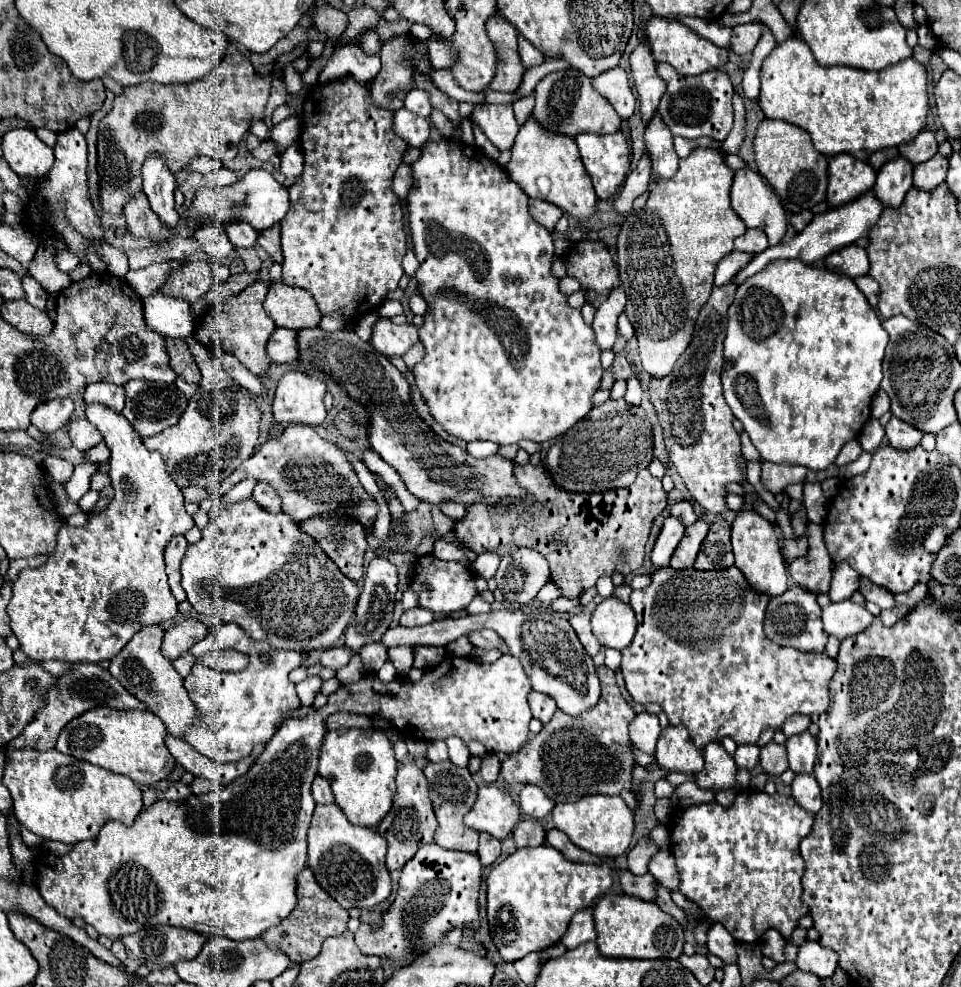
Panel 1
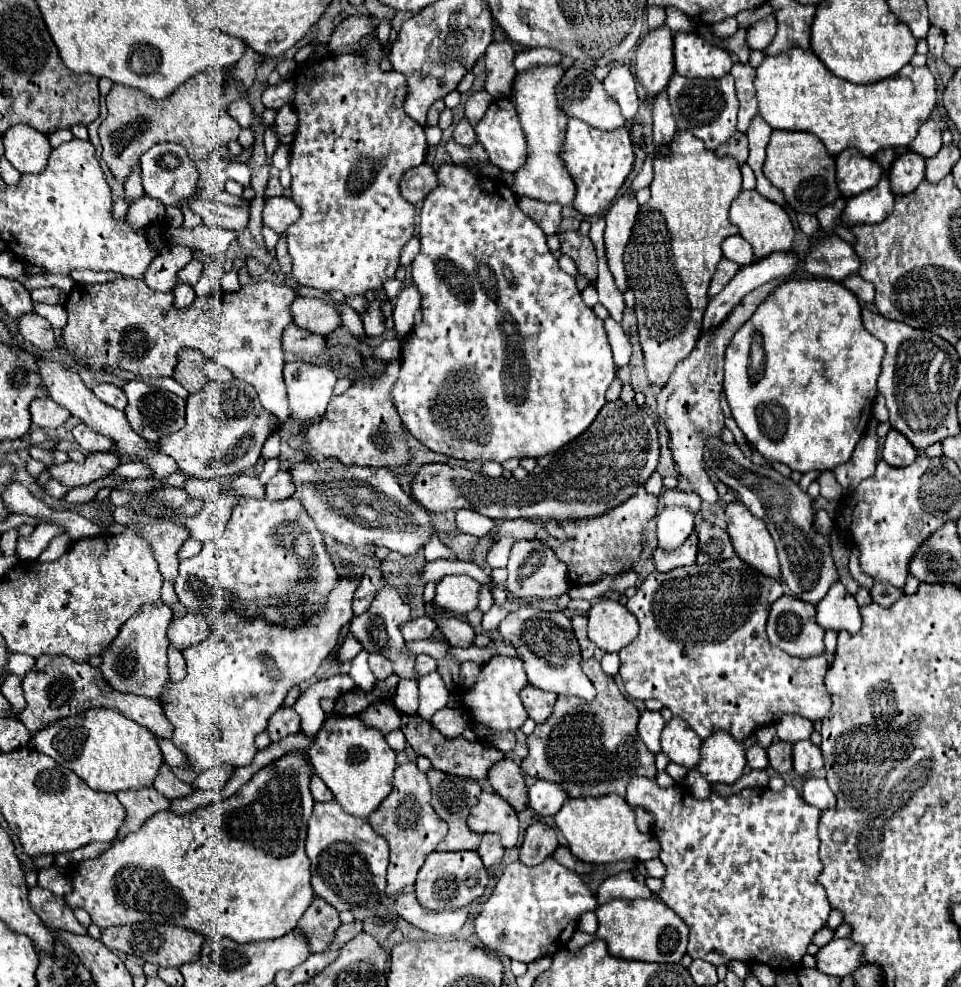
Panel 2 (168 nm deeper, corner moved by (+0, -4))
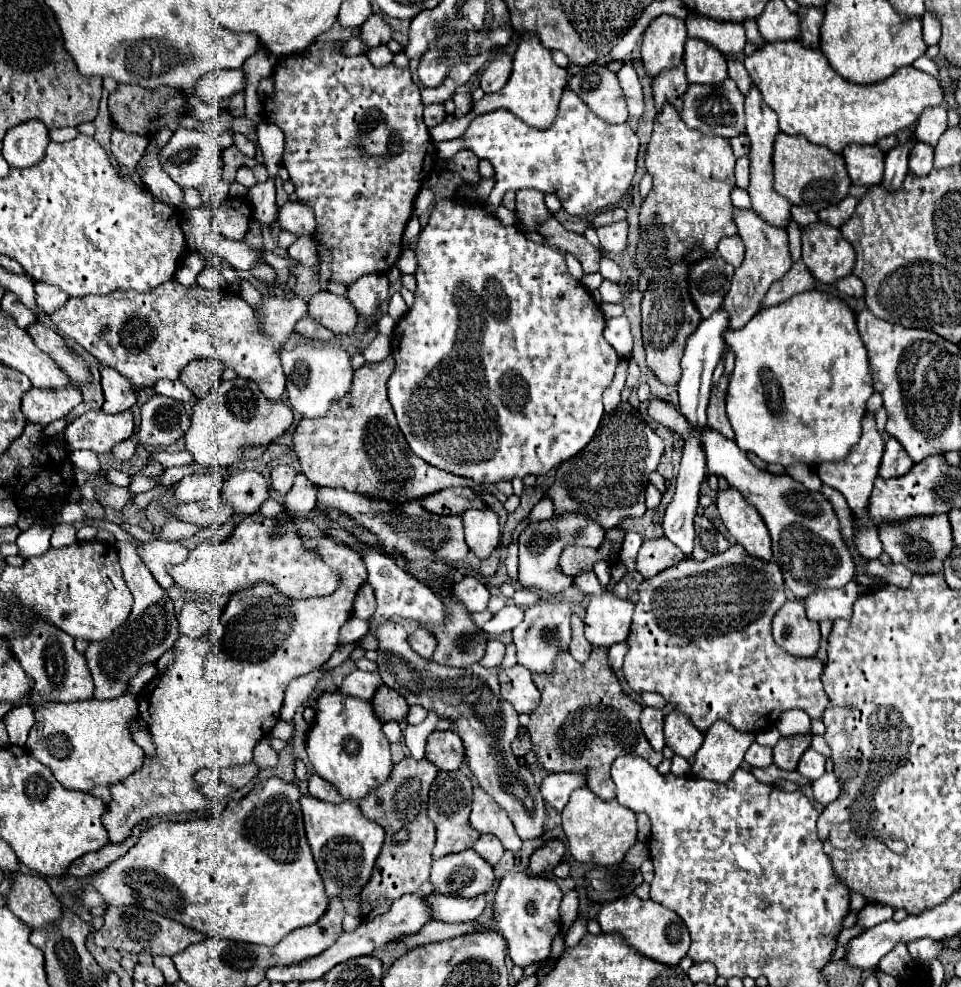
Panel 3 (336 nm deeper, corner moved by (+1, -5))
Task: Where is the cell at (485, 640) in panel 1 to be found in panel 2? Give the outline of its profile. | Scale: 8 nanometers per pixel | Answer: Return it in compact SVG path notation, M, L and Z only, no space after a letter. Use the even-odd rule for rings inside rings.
M433 605L433 621L437 623L437 629L441 629L441 633L445 633L445 639L449 645L453 645L453 647L471 647L473 645L475 629L469 623L445 613L443 609L437 609L435 605Z

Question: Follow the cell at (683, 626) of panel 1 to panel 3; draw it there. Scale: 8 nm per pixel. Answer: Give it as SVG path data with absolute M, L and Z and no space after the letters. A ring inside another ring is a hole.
M736 544L732 546L730 550L722 552L722 554L716 554L704 562L696 562L692 558L684 558L682 562L678 562L676 566L660 572L658 576L654 578L648 578L644 580L640 586L638 586L638 596L640 600L636 602L636 610L634 610L634 622L632 622L632 628L630 628L630 634L626 638L626 644L628 644L628 652L624 656L624 666L621 671L617 673L620 684L624 691L638 704L643 704L643 700L640 694L644 692L656 692L660 694L668 704L674 706L674 710L686 714L692 724L700 730L700 732L706 732L716 720L724 720L728 724L732 724L736 730L740 732L762 732L762 730L772 730L780 718L782 712L786 710L792 710L792 708L800 708L804 710L812 720L818 720L822 718L826 706L828 706L828 696L822 688L822 672L824 672L824 664L818 660L818 658L796 658L796 656L788 656L786 650L782 650L780 646L776 646L774 638L772 638L772 632L770 632L770 622L772 622L772 616L774 612L786 602L786 596L784 596L784 578L780 574L780 568L776 566L776 562L760 562L752 556L746 554L746 550Z

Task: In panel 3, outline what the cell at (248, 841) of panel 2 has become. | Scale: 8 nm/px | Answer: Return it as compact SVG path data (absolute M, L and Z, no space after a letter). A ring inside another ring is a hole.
M272 776L272 778L266 778L266 780L258 782L250 790L250 794L246 794L242 800L228 802L224 812L220 812L216 816L188 820L188 822L158 822L158 824L150 826L146 832L142 832L140 840L124 856L120 856L112 864L108 864L104 870L94 874L92 886L104 898L104 908L110 908L110 906L140 906L140 908L152 910L152 912L156 912L160 916L172 918L172 920L176 920L176 922L180 922L180 924L184 924L184 926L188 926L188 928L192 928L196 932L202 932L206 936L218 936L218 938L226 938L226 940L250 942L250 944L260 944L260 946L276 946L292 930L308 926L308 924L314 924L324 914L326 904L328 904L328 896L324 894L322 878L320 878L320 874L316 870L310 846L306 842L300 798L302 798L302 792L300 792L298 786L294 786L294 784L290 784L290 782L282 780L282 778L274 778Z

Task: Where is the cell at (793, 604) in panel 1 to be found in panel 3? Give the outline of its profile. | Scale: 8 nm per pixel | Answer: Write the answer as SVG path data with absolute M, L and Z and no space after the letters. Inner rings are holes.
M786 602L772 618L772 634L780 648L792 656L816 656L820 646L820 628L804 614L804 604Z

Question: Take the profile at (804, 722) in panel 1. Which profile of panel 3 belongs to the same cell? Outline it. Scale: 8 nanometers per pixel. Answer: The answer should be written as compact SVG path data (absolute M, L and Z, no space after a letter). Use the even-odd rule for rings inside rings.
M788 710L778 720L778 730L782 736L796 736L796 734L808 734L810 732L810 718L802 710Z

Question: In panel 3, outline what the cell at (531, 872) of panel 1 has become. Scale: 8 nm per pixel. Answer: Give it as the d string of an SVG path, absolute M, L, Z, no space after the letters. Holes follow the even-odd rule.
M506 872L502 876L492 904L492 924L494 930L504 936L508 954L516 966L526 968L528 964L550 956L552 940L562 932L560 902L562 890L550 878L530 876L526 872Z

